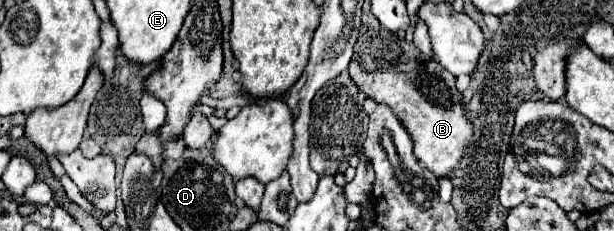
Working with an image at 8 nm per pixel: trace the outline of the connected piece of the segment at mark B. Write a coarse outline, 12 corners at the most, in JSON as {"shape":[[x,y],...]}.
{"shape":[[379,28],[349,76],[437,178],[471,142],[455,76]]}

